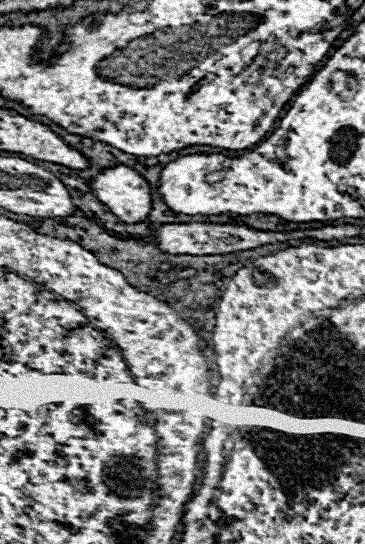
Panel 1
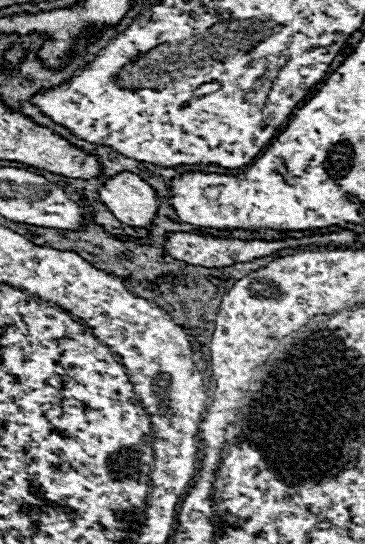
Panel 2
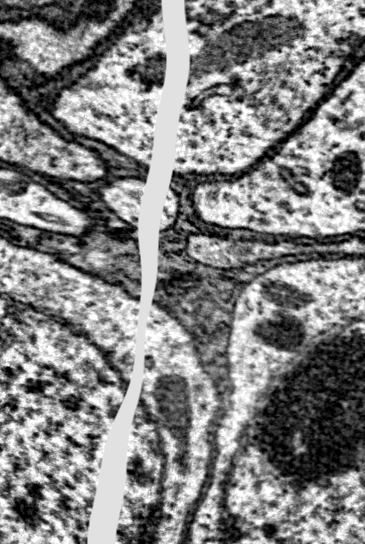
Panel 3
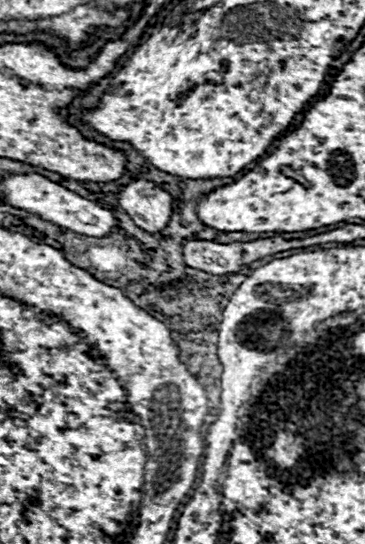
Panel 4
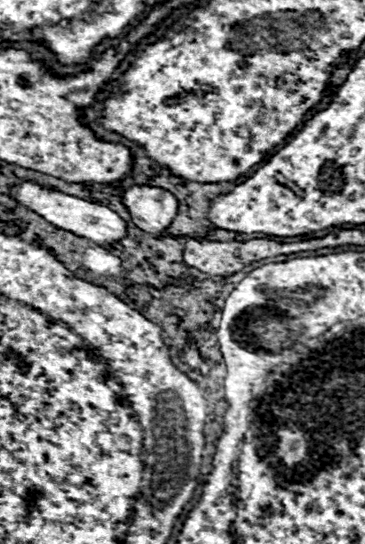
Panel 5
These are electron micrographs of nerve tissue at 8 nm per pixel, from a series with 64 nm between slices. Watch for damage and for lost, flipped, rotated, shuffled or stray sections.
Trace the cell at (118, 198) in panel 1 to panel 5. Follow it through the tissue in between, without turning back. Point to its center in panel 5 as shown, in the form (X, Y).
(153, 210)

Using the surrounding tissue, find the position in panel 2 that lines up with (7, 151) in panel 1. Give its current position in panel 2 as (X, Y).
(10, 161)

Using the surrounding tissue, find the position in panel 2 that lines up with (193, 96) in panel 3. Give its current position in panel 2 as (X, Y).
(186, 91)

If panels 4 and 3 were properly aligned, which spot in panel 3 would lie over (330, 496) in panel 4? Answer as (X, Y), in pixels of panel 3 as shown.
(345, 487)

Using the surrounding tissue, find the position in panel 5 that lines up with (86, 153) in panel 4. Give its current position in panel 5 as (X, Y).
(81, 153)

